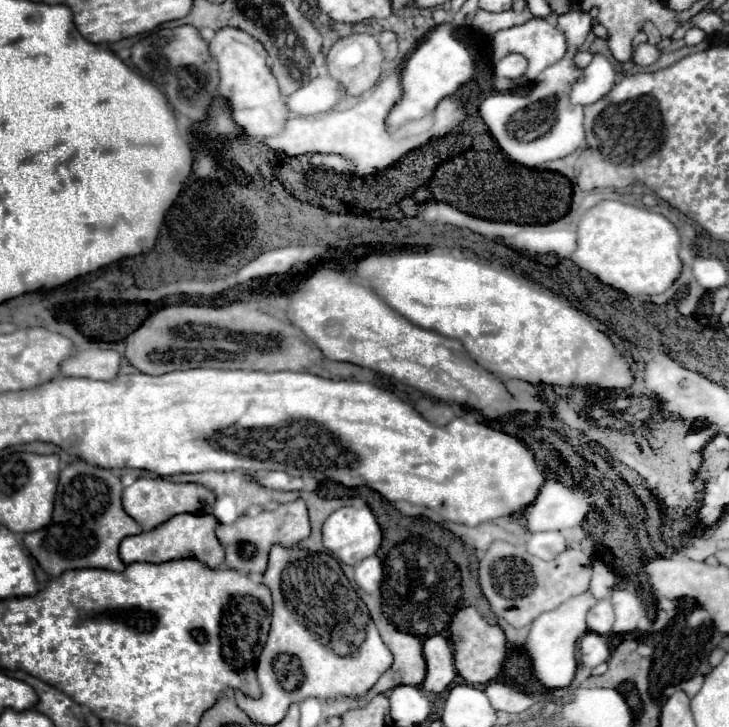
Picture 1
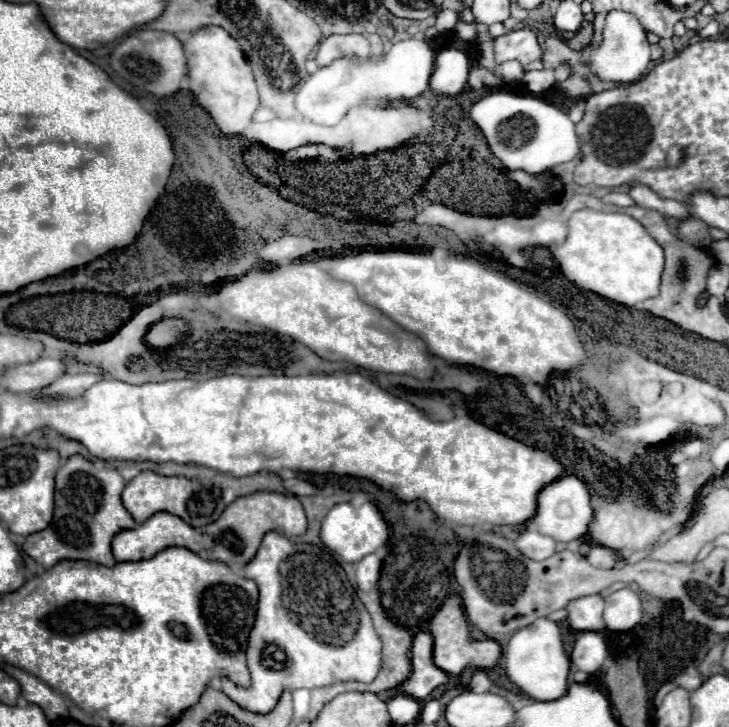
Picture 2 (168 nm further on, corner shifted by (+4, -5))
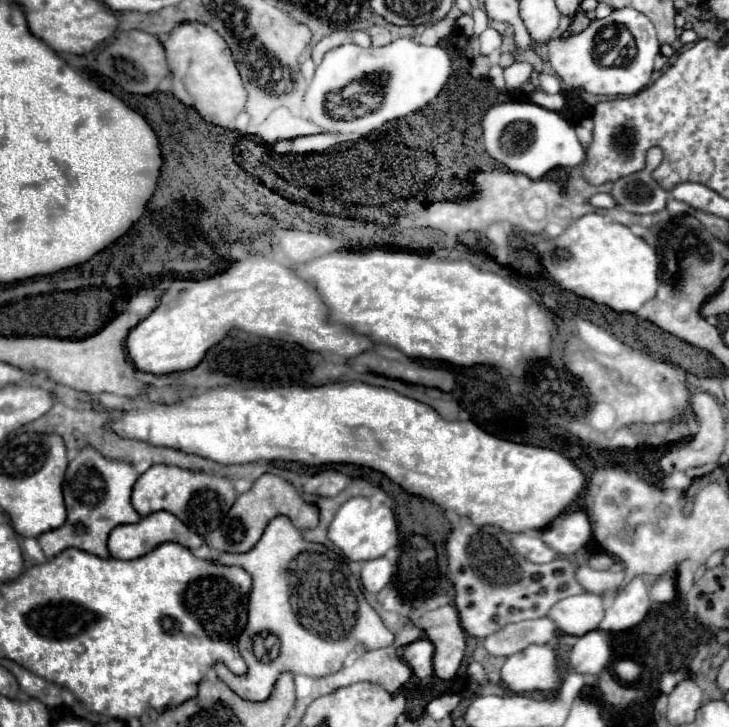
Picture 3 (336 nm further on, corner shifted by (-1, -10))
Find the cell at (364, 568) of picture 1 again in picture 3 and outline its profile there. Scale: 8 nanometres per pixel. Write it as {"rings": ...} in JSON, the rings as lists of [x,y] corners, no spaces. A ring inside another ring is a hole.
{"rings":[[[385,557],[371,559],[371,561],[363,563],[361,583],[367,591],[379,593],[391,581],[393,573],[395,573],[395,565],[389,559],[385,559]]]}

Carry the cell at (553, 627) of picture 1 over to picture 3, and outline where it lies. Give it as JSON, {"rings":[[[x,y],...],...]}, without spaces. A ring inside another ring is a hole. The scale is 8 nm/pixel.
{"rings":[[[531,645],[507,657],[501,667],[501,683],[513,693],[537,689],[549,695],[561,683],[553,649],[547,645]]]}

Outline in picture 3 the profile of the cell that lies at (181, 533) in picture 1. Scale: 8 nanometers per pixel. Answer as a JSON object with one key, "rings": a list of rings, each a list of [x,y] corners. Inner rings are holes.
{"rings":[[[155,511],[147,517],[143,517],[139,523],[129,523],[129,525],[117,525],[111,533],[109,533],[109,539],[107,539],[107,549],[109,549],[109,555],[115,557],[115,559],[135,559],[135,557],[141,557],[145,553],[149,553],[151,549],[155,549],[157,545],[165,543],[165,541],[173,541],[173,543],[179,543],[187,549],[197,549],[201,547],[201,537],[195,535],[193,531],[189,531],[175,515],[171,515],[169,511]]]}

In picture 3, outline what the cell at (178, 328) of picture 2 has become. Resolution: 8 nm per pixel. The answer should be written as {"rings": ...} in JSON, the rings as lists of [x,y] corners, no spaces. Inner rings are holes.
{"rings":[[[249,255],[207,279],[171,279],[159,305],[129,331],[125,351],[135,369],[153,375],[169,375],[197,367],[205,353],[223,341],[231,329],[299,343],[307,351],[331,351],[343,359],[355,357],[373,345],[365,335],[355,335],[347,331],[347,327],[327,323],[315,287],[303,283],[287,265],[261,255]]]}

